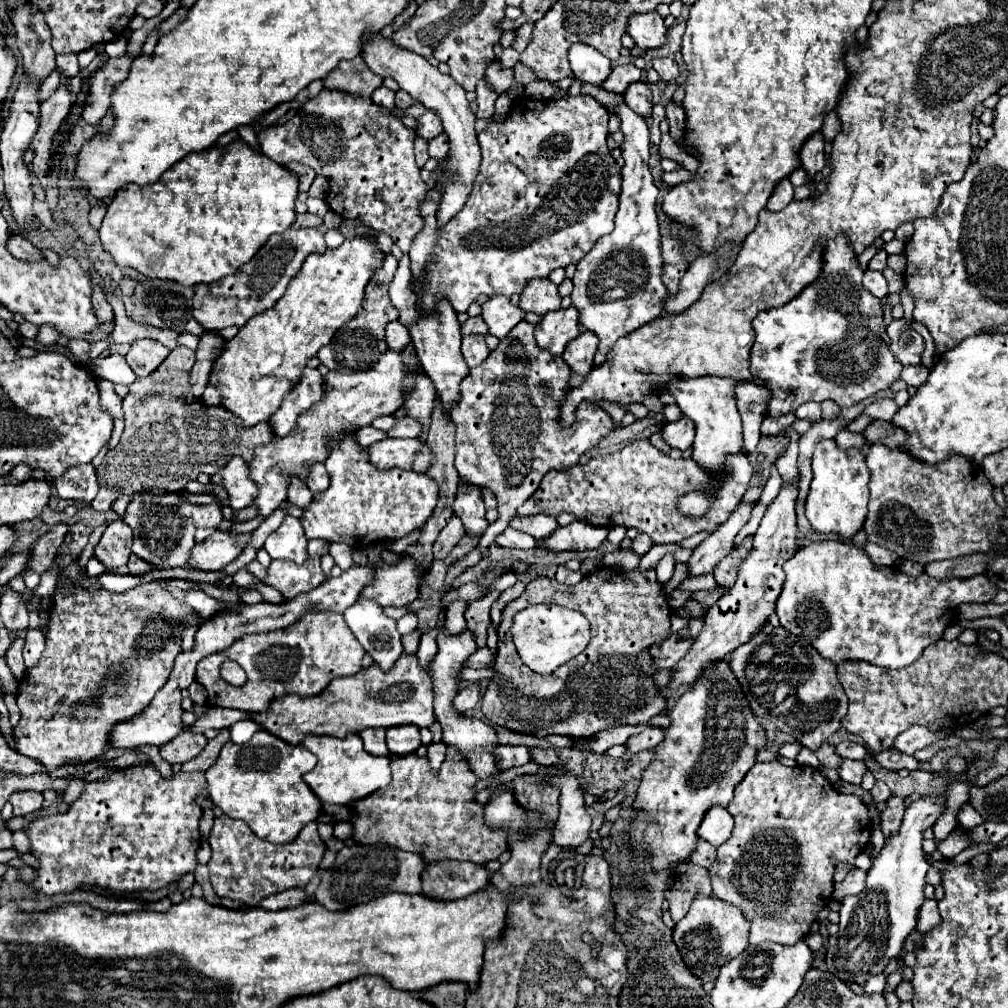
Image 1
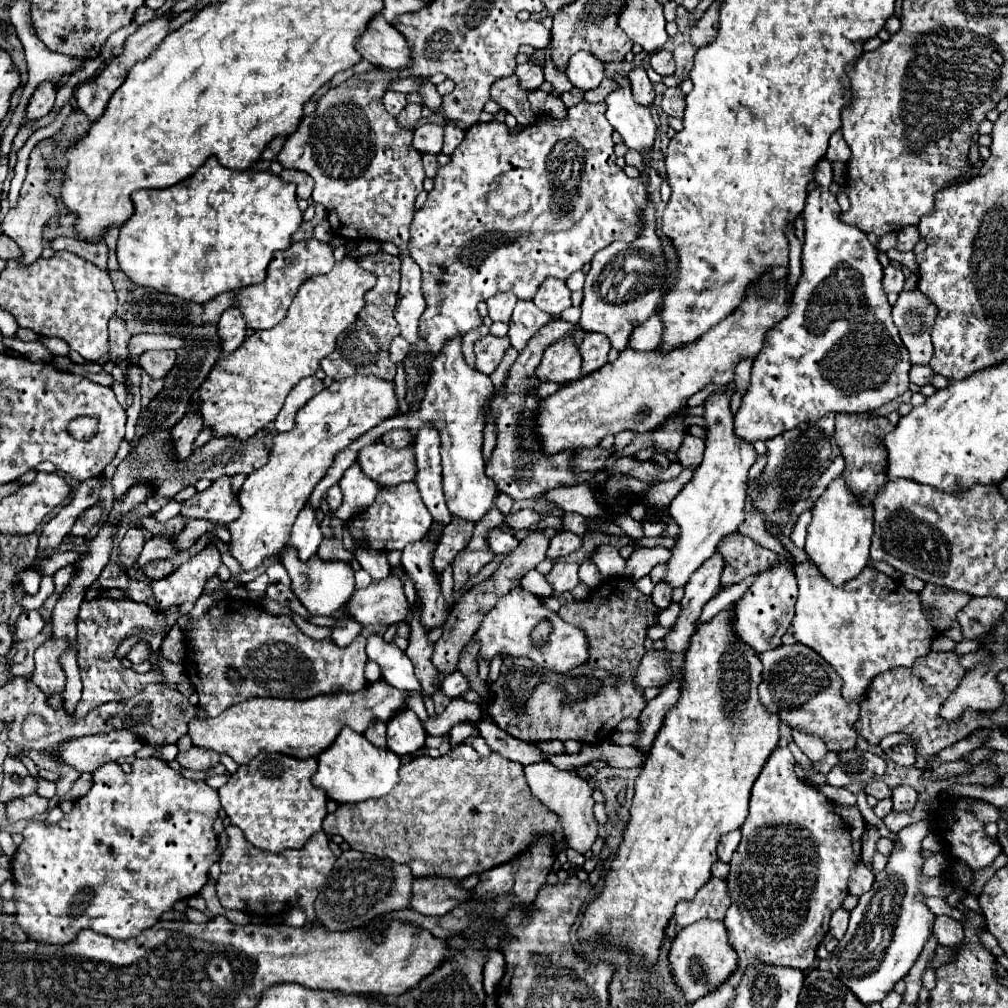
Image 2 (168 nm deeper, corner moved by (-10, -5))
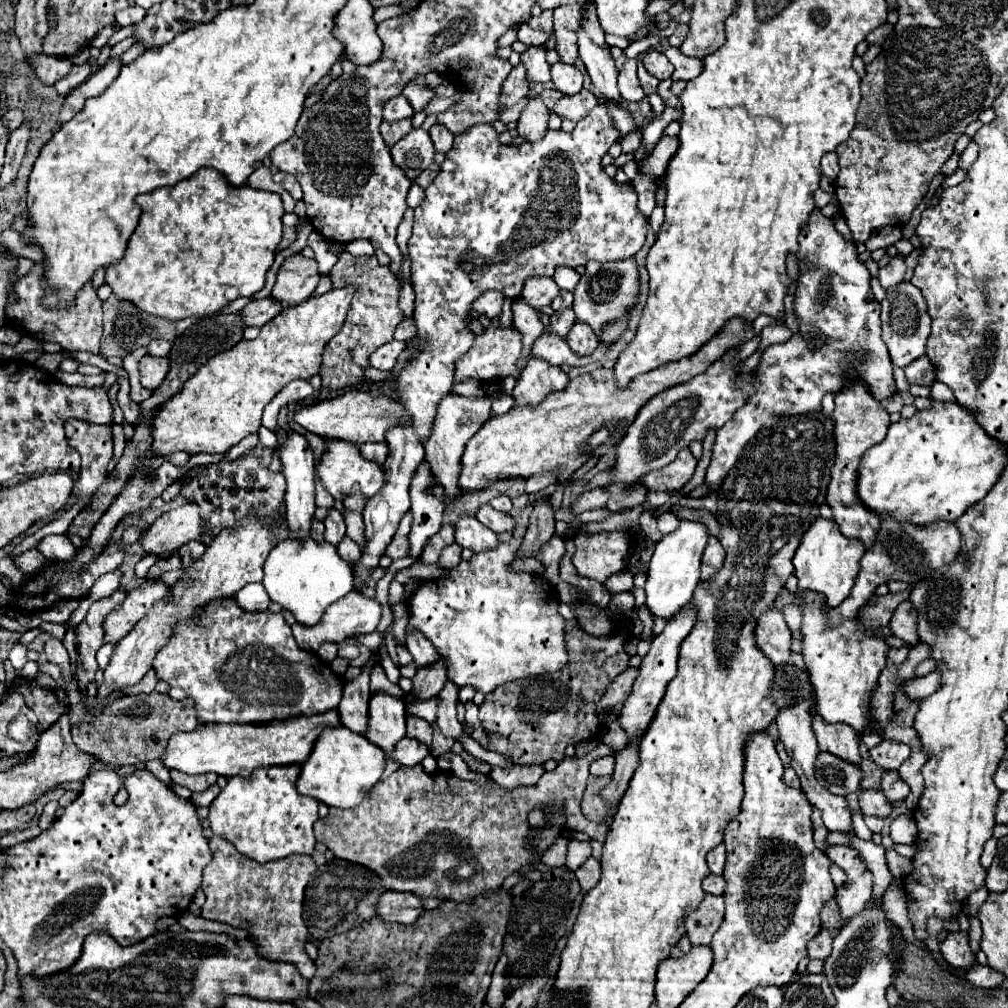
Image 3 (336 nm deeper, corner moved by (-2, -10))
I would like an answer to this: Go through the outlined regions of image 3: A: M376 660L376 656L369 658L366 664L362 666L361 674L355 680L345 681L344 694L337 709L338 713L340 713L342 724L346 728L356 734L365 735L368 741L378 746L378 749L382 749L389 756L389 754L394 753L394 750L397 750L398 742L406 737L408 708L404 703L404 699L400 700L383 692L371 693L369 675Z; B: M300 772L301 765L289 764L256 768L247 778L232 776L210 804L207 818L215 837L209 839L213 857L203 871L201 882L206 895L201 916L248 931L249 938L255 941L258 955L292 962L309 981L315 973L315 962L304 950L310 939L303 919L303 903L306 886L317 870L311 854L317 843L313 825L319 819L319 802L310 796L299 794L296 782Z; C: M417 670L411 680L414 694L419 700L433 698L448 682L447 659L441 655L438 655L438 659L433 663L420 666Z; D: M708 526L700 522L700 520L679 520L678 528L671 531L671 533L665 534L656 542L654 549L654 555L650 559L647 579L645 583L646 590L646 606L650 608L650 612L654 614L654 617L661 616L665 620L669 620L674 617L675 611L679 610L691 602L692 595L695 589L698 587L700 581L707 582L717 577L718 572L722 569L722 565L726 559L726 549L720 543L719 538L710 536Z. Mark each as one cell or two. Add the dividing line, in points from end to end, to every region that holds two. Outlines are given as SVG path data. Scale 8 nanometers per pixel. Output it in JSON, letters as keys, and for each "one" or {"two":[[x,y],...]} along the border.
{"A":{"two":[[371,693],[367,709],[368,721],[365,735]]},"B":{"two":[[215,837],[224,837],[239,851],[259,862],[279,859],[291,853],[310,855]]},"C":"one","D":{"two":[[710,536],[705,543],[701,555],[699,575],[701,580]]}}

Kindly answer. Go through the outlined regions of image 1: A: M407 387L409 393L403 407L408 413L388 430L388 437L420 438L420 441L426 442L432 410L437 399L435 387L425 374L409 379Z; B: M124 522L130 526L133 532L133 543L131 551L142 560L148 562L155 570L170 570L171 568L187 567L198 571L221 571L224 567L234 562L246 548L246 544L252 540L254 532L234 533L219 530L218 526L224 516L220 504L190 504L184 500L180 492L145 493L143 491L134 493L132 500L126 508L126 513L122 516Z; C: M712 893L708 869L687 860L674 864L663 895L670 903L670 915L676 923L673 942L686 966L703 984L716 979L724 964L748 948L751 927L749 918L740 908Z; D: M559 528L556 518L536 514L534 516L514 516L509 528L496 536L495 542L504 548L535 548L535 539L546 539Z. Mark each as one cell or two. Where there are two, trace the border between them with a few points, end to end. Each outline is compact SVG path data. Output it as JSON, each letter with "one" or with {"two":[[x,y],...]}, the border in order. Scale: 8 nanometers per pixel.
{"A":{"two":[[407,415],[414,418],[420,424],[419,437]]},"B":{"two":[[218,530],[214,531],[204,540],[200,540],[191,549],[184,564],[185,566]]},"C":{"two":[[711,894],[697,894],[691,901],[687,912],[676,923]]},"D":{"two":[[509,527],[520,529],[534,539]]}}

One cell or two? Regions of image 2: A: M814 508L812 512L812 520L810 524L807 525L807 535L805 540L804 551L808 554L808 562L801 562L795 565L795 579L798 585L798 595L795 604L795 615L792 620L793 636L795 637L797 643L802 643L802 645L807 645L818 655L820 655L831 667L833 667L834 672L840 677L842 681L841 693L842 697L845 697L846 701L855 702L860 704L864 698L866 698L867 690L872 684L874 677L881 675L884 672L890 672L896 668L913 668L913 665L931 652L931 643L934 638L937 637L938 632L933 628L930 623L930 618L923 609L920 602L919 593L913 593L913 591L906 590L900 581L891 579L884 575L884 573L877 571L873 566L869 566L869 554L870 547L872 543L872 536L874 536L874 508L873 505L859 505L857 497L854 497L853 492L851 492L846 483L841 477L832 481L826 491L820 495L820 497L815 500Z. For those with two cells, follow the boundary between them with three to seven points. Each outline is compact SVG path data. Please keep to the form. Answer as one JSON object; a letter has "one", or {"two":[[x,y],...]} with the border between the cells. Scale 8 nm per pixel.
{"A":{"two":[[808,562],[827,580],[837,586],[841,586],[868,566]]}}

